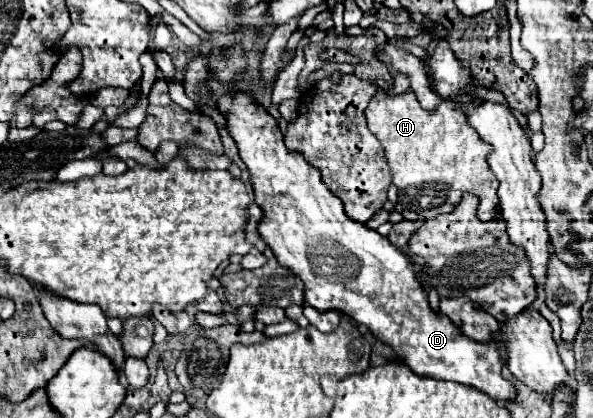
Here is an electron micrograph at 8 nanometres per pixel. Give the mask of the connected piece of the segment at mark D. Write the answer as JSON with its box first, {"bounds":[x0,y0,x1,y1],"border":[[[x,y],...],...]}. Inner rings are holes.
{"bounds":[218,92,514,400],"border":[[[238,92],[234,96],[222,96],[218,100],[218,108],[222,114],[226,114],[228,132],[236,140],[240,158],[250,170],[250,180],[256,196],[254,200],[264,210],[264,220],[260,222],[258,232],[262,240],[272,248],[278,264],[290,268],[294,274],[298,274],[298,278],[302,278],[306,286],[304,300],[310,306],[318,308],[320,312],[340,310],[356,324],[364,324],[378,340],[390,346],[396,356],[418,376],[466,384],[480,392],[486,392],[494,400],[514,398],[514,388],[508,380],[502,378],[504,360],[498,354],[498,346],[494,342],[480,344],[466,338],[446,316],[436,314],[430,308],[428,298],[416,280],[418,268],[410,260],[410,256],[392,246],[388,238],[384,238],[376,230],[370,230],[366,224],[354,222],[346,216],[342,202],[322,184],[320,172],[310,166],[300,154],[286,150],[276,120],[262,106],[258,106],[248,94]]]}

